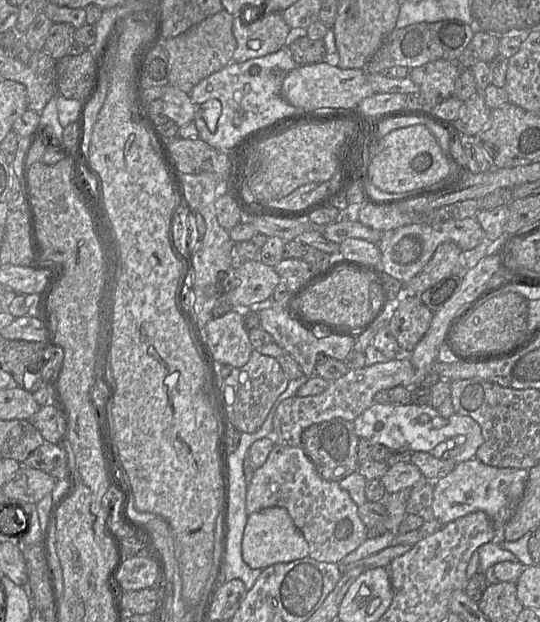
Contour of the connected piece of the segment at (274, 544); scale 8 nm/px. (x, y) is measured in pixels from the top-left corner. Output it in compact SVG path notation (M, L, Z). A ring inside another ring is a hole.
M269 507L249 515L243 534L242 555L251 568L264 569L276 563L308 557L309 545L285 508Z

